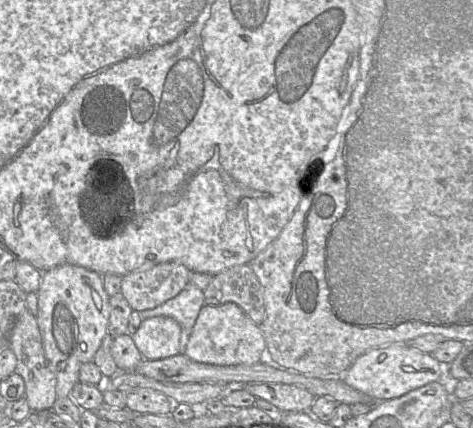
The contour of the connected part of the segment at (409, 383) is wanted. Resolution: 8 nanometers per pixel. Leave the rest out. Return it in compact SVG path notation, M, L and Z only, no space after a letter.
M391 344L387 348L372 349L358 357L344 373L343 381L368 395L374 402L381 402L399 398L428 383L438 381L440 376L440 363L432 354L405 344Z

